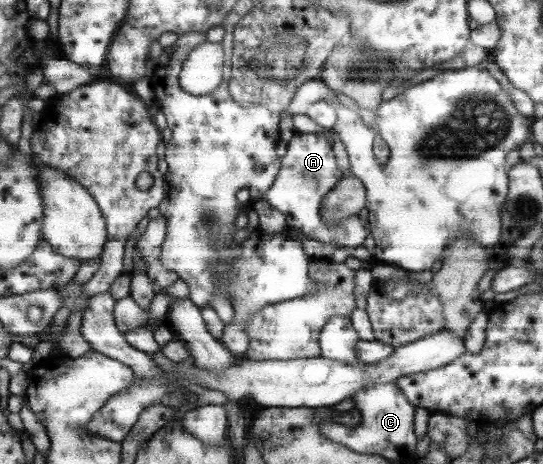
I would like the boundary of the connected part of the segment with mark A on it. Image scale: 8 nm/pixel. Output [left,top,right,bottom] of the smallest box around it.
[263,133,371,255]

